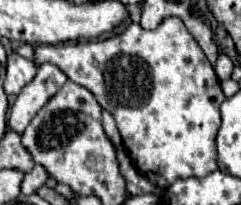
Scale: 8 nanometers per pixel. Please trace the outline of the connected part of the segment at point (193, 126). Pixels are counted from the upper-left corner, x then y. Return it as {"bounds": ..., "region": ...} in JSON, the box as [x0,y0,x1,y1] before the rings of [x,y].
{"bounds":[33,17,225,189],"region":[[[169,17],[169,19],[163,19],[159,23],[157,29],[143,29],[141,25],[137,23],[131,23],[121,35],[117,37],[111,37],[111,39],[105,39],[105,41],[81,41],[81,43],[63,43],[63,45],[37,45],[33,47],[33,63],[39,67],[43,63],[53,63],[57,65],[71,81],[87,87],[95,99],[99,101],[99,105],[103,109],[107,109],[115,121],[117,121],[117,129],[121,133],[121,139],[123,139],[123,145],[125,145],[125,151],[127,155],[131,157],[131,161],[135,163],[135,169],[147,179],[151,181],[153,185],[161,187],[161,189],[167,189],[173,181],[177,179],[187,179],[187,177],[205,177],[207,173],[215,171],[217,169],[217,151],[215,151],[215,135],[219,131],[219,125],[221,125],[221,113],[219,113],[219,105],[225,101],[225,95],[219,87],[219,79],[211,67],[211,63],[207,61],[205,53],[201,51],[201,47],[197,45],[197,41],[191,37],[191,33],[187,31],[187,27],[183,25],[183,21],[179,17]]]}

